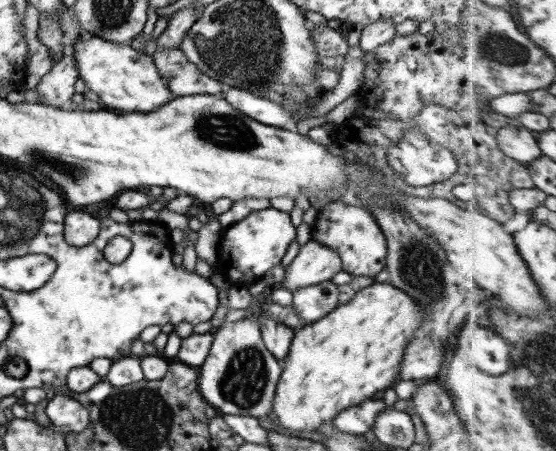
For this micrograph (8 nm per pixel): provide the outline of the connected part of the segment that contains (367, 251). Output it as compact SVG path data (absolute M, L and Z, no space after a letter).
M341 201L329 202L316 212L315 222L310 227L310 240L328 246L339 255L341 271L355 276L373 278L384 269L386 240L372 214L362 206L346 205Z

